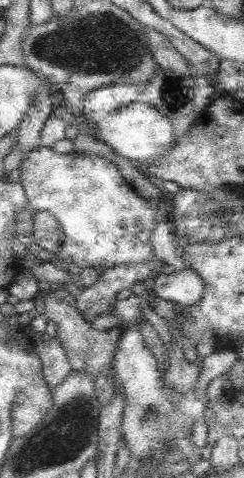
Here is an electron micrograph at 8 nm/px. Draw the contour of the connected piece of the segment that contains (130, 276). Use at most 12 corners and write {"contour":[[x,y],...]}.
{"contour":[[160,263],[116,265],[83,287],[74,308],[111,314],[116,295],[155,274]]}

